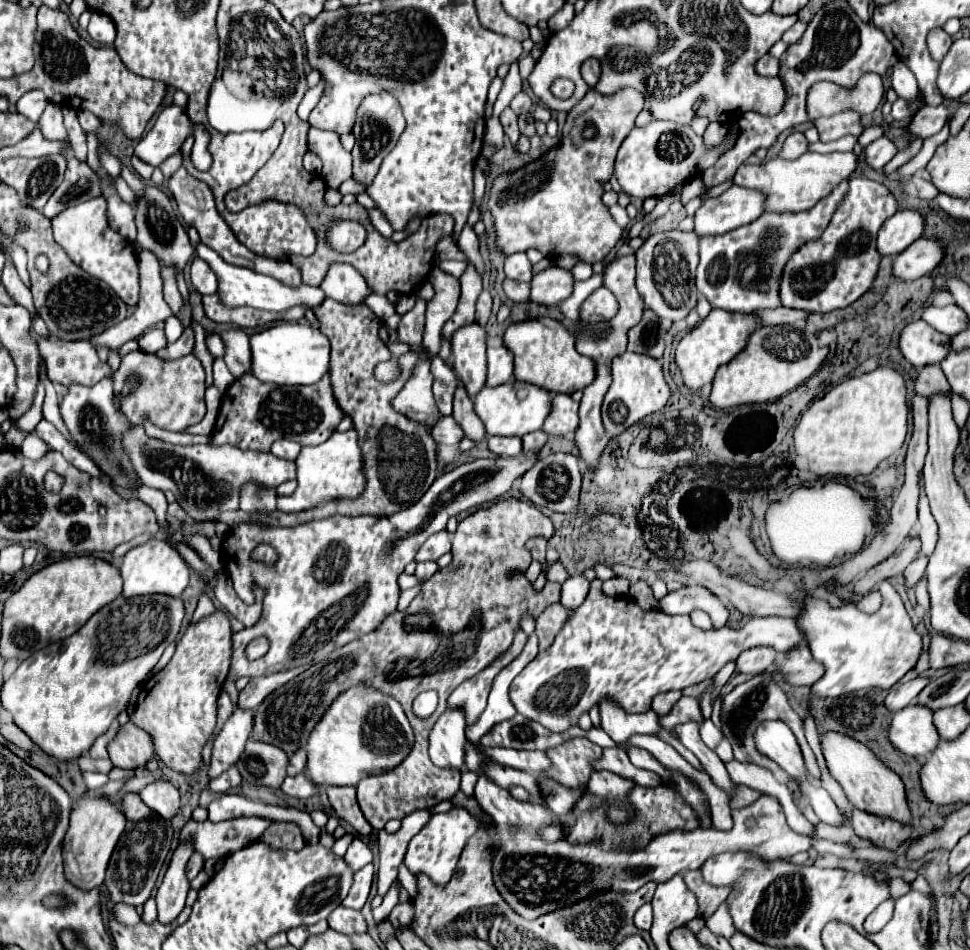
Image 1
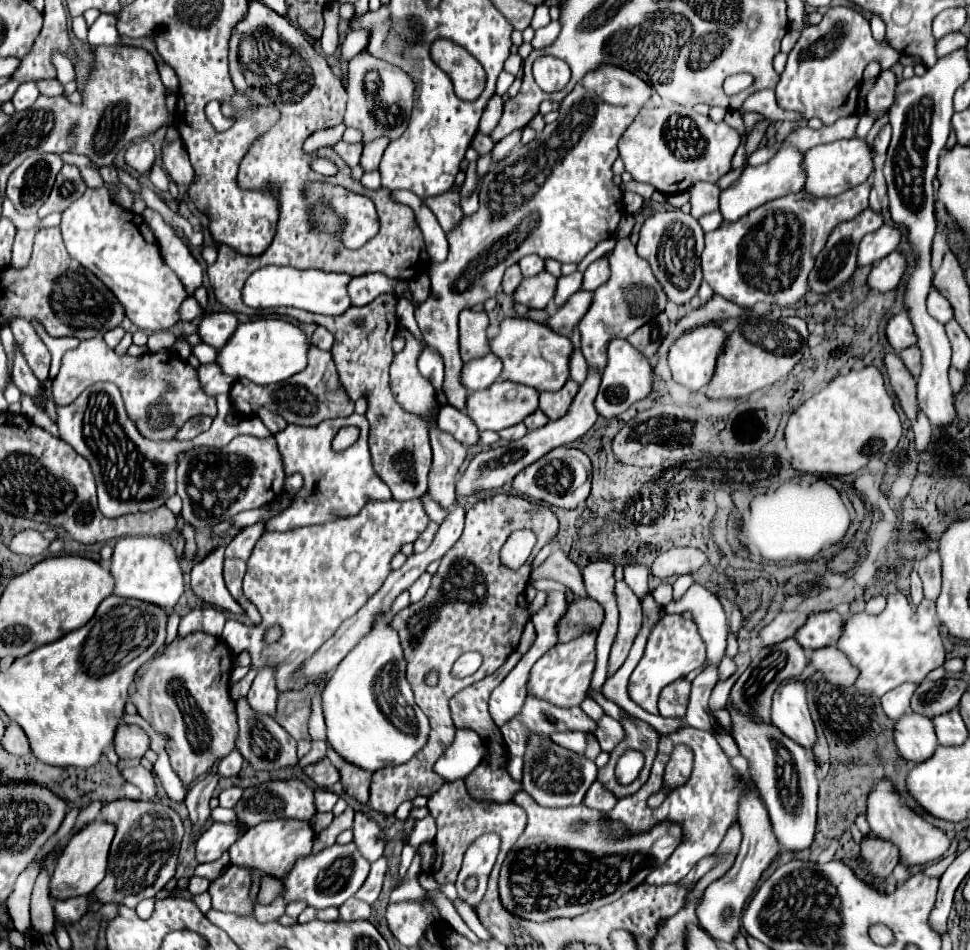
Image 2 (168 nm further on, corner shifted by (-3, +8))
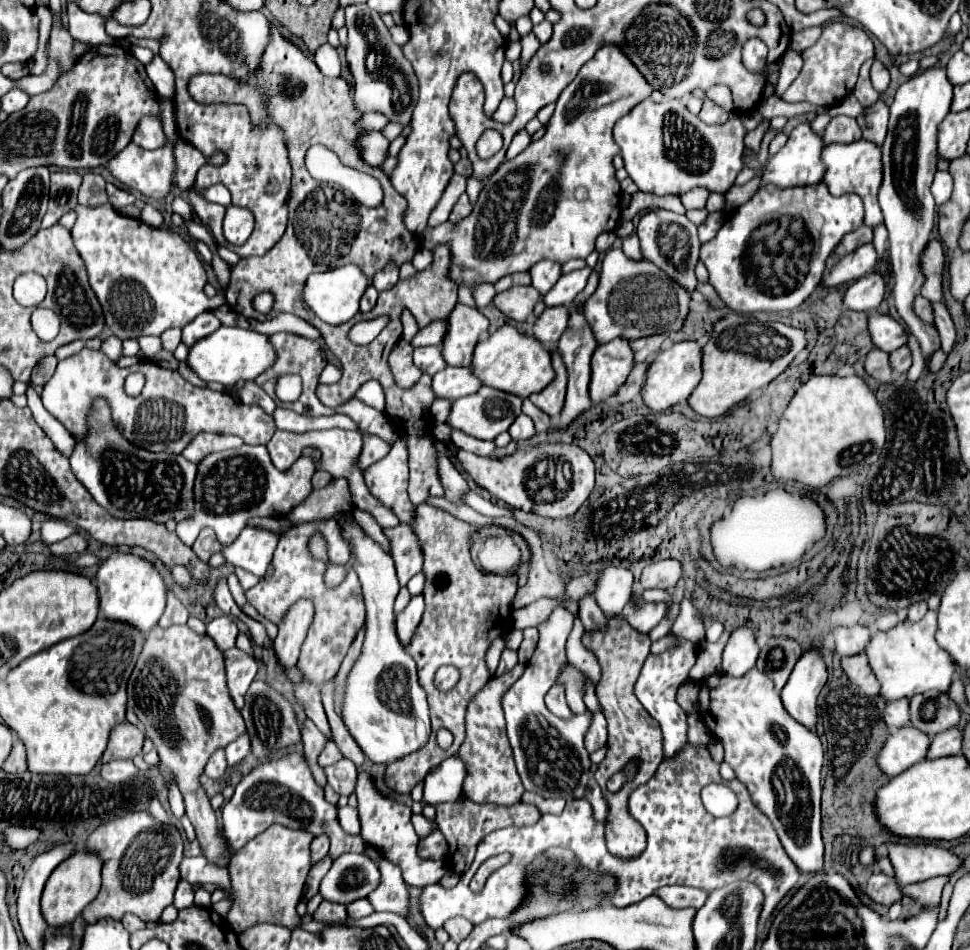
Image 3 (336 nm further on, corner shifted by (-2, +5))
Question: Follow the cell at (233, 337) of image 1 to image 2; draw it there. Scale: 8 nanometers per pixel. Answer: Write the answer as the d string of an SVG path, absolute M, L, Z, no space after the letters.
M216 312L216 314L208 314L200 320L196 334L202 338L204 344L218 348L228 342L228 338L236 330L236 326L238 326L238 320L232 312Z

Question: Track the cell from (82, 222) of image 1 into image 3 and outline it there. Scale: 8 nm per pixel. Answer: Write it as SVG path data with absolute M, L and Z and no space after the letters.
M109 203L99 207L77 205L75 213L77 213L77 221L71 229L75 249L81 255L87 269L89 283L101 301L105 323L119 339L161 335L163 331L173 327L183 329L189 321L193 321L203 311L211 311L225 303L223 297L213 297L213 299L205 297L203 287L207 283L207 277L205 277L203 263L197 259L197 253L189 247L189 243L183 241L177 233L161 231L149 227L141 219L121 215Z

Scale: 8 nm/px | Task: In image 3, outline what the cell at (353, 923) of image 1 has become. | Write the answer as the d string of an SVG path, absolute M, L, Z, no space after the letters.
M357 899L357 901L353 901L353 903L347 905L347 915L349 915L349 919L353 919L353 921L357 921L357 919L361 919L361 917L367 917L367 915L371 915L371 913L373 913L373 907L369 905L367 899Z

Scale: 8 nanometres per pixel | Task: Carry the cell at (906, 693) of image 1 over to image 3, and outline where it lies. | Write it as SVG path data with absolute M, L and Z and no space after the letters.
M909 699L889 701L883 713L883 719L889 727L903 727L909 725Z

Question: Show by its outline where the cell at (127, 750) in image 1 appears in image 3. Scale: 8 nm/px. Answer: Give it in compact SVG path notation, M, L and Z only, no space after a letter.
M129 721L113 727L113 733L109 737L109 745L103 753L103 763L115 761L115 759L133 759L141 753L143 747L143 733L131 725Z

